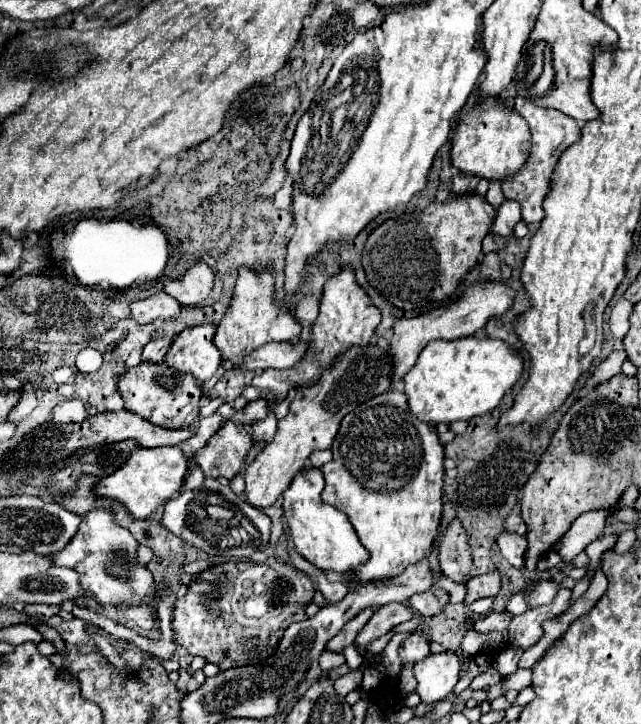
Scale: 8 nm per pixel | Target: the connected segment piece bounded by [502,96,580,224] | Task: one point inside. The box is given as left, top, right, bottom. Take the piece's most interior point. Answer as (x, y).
(552, 132)

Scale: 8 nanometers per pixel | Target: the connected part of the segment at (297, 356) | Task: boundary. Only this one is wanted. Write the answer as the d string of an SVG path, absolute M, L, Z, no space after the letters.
M270 342L268 346L262 346L260 350L256 350L256 354L252 354L252 358L248 358L248 362L244 362L244 368L248 368L248 370L292 368L292 366L296 366L296 362L300 362L304 358L306 352L308 352L306 342L296 342L296 344Z

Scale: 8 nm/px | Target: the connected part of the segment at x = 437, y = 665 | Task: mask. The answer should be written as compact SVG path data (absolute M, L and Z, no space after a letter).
M440 652L426 656L424 662L414 664L414 678L418 682L416 694L422 702L434 706L440 700L446 700L452 694L452 688L458 682L460 658L456 652Z

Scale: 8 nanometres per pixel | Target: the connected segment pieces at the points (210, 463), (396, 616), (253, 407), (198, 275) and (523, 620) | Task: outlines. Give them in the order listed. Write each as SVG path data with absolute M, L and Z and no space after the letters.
M226 422L208 446L196 452L196 464L206 478L234 478L246 466L246 456L252 448L252 438L241 424Z
M398 602L380 606L374 612L374 616L370 618L370 622L356 636L356 646L360 650L366 650L374 640L388 634L396 624L402 624L402 622L406 622L410 618L412 618L412 612L408 608L404 608L402 604L398 604Z
M264 400L248 402L248 422L256 422L264 416L266 416L266 402Z
M208 264L192 266L182 278L164 284L164 292L176 298L182 306L196 306L208 300L214 290L214 270Z
M564 590L556 596L556 600L552 604L538 606L538 608L532 608L532 610L520 614L520 616L514 616L512 626L508 628L510 644L524 648L524 650L534 646L544 634L542 622L562 614L568 608L568 602L570 602L570 590Z

